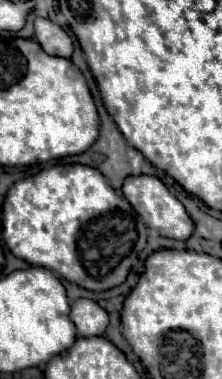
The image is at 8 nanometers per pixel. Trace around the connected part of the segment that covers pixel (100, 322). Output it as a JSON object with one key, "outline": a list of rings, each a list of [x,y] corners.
{"outline":[[[79,299],[71,305],[71,321],[77,327],[79,337],[103,335],[109,325],[109,315],[95,301]]]}

